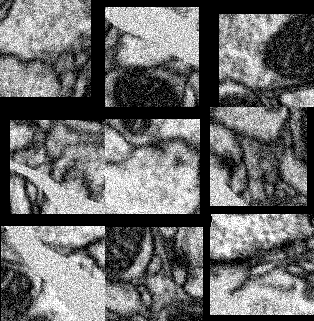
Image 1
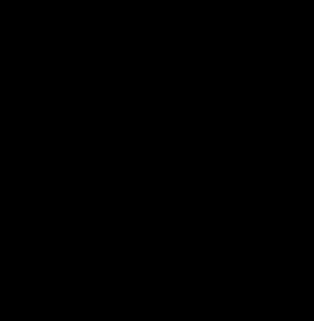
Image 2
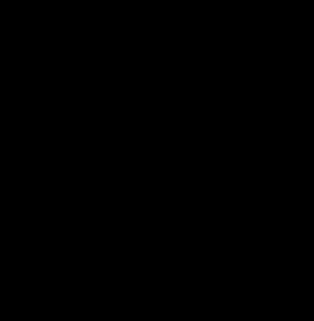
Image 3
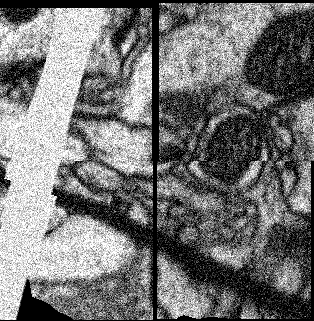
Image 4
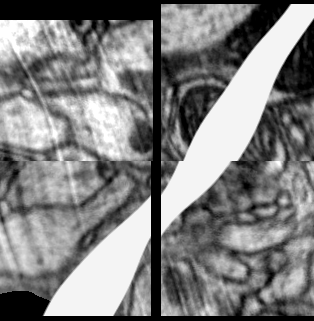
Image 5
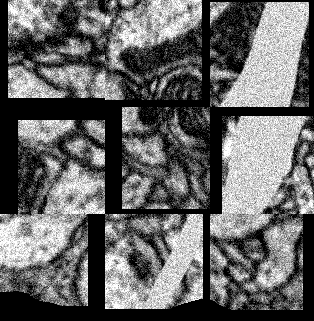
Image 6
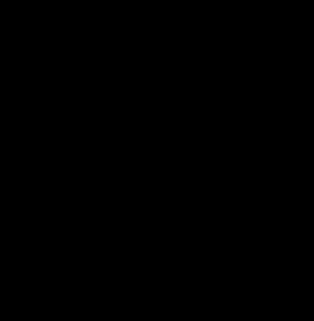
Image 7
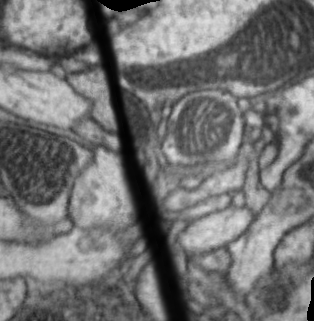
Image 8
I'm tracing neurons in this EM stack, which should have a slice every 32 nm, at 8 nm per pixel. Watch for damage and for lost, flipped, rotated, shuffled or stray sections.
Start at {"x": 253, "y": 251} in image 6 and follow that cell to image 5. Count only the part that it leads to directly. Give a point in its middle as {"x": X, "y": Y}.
{"x": 278, "y": 261}

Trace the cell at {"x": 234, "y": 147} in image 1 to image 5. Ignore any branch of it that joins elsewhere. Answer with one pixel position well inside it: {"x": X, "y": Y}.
{"x": 73, "y": 158}

